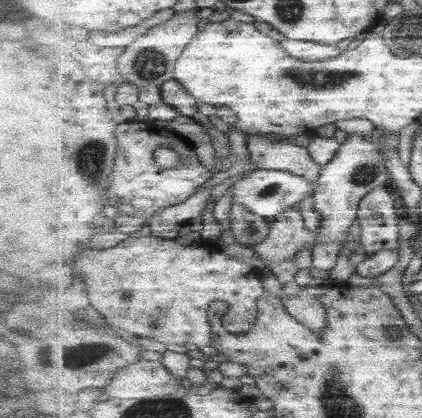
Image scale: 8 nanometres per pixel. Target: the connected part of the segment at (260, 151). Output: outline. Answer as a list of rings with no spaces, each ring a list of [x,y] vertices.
[[[257,135],[247,137],[251,159],[264,170],[284,170],[317,183],[324,167],[314,162],[310,148],[287,140],[271,140]]]

